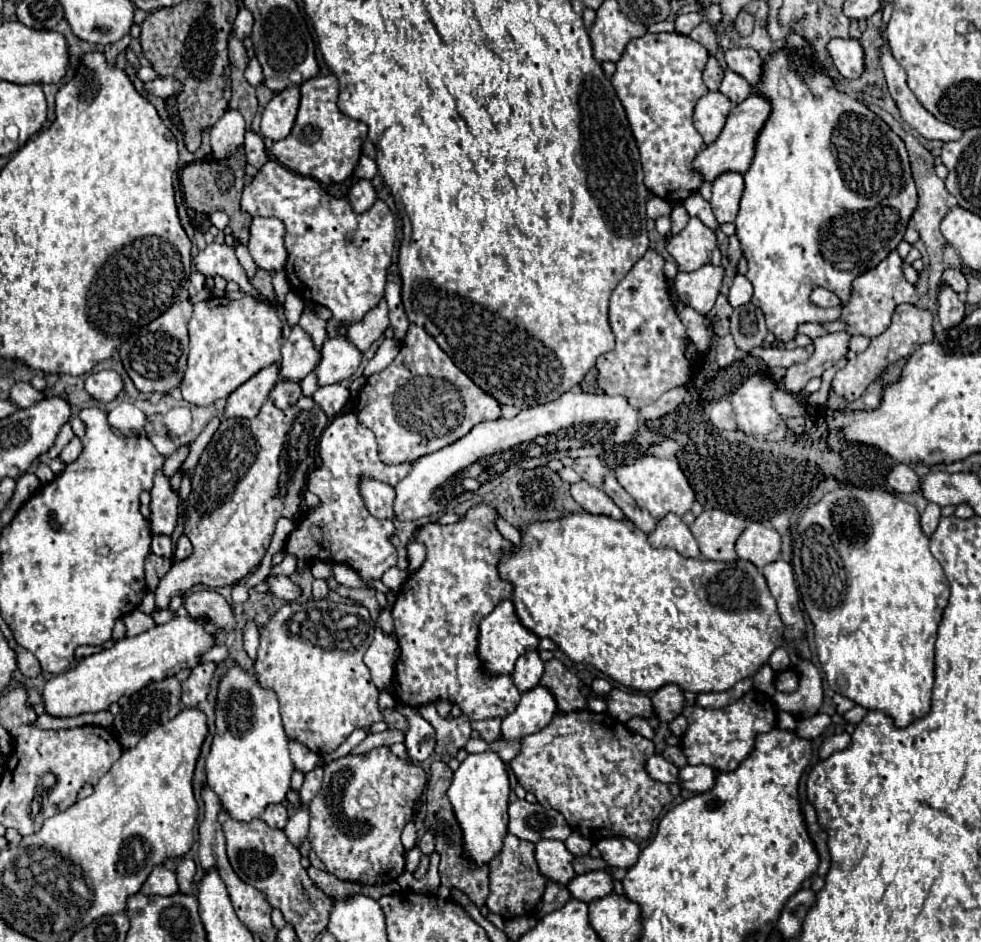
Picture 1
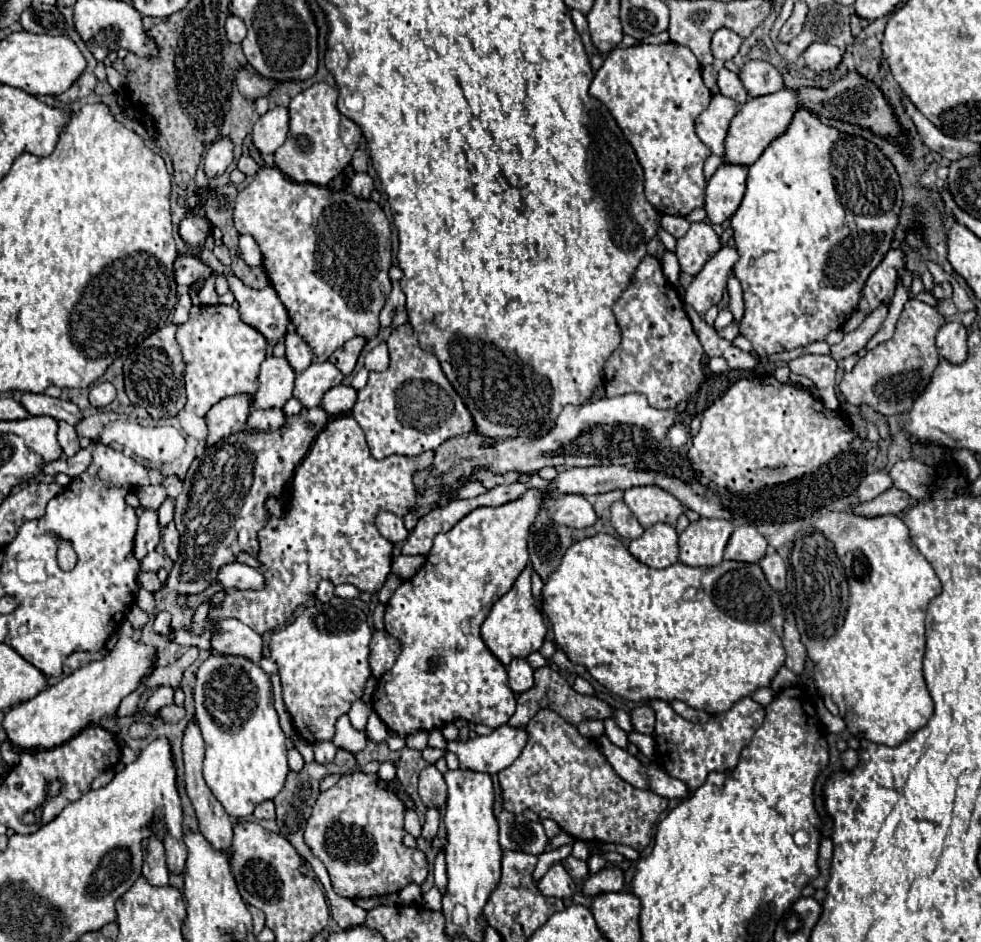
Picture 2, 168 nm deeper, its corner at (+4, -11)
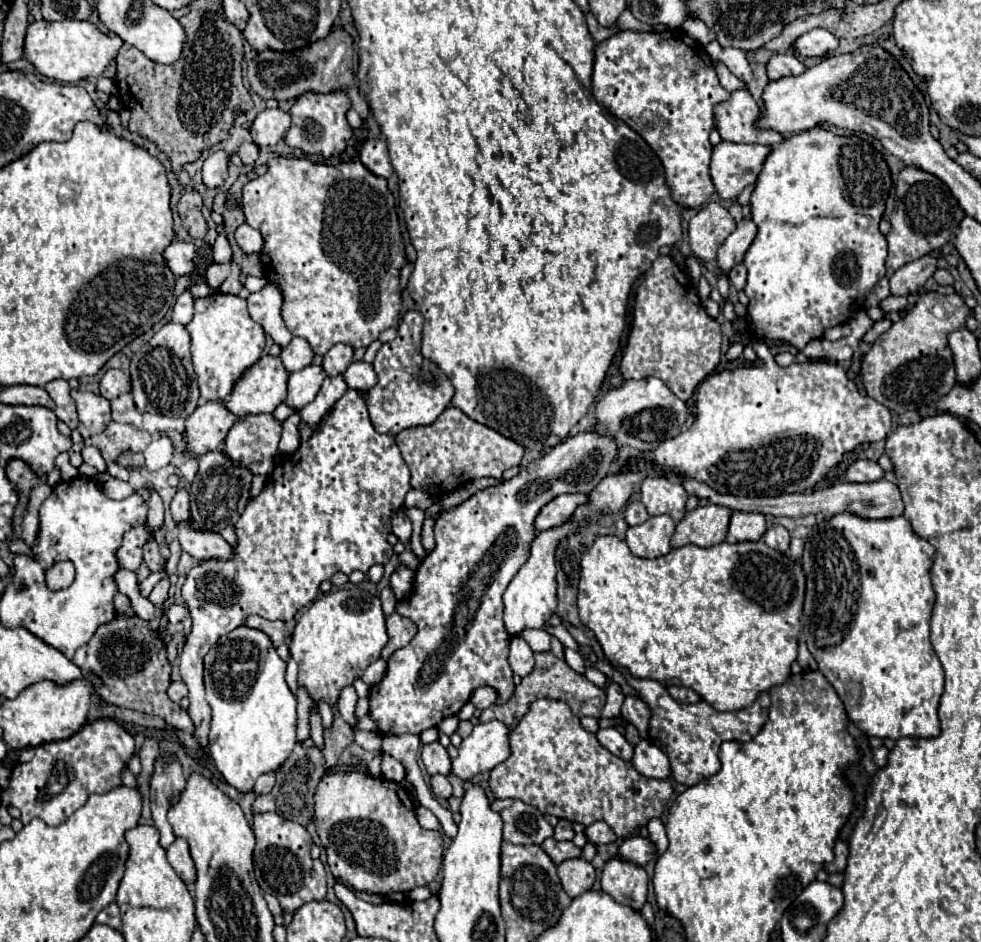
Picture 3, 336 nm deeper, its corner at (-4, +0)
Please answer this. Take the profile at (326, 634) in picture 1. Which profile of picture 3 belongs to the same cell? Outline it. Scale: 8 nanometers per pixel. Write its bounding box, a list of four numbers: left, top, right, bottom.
[289,587,387,703]

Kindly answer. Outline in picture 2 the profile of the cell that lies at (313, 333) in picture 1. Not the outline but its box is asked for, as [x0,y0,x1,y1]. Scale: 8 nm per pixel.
[285,332,313,372]

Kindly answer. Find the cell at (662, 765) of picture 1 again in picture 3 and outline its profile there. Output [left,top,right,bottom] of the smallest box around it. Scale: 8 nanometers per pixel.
[595,727,633,761]

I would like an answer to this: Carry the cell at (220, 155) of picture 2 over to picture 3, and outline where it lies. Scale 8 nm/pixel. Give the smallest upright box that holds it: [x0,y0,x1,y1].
[203,151,229,189]

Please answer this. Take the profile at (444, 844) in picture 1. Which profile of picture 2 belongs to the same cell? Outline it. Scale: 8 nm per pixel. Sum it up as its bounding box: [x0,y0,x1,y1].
[419,766,447,810]

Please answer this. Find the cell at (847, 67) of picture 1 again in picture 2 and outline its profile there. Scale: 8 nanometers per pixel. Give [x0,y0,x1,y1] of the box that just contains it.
[803,44,843,72]

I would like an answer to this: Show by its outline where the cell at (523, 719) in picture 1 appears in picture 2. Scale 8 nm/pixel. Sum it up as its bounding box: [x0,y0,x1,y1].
[447,724,529,774]

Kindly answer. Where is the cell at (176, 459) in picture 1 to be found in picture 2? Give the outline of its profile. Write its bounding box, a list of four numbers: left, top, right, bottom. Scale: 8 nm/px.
[137,486,167,508]

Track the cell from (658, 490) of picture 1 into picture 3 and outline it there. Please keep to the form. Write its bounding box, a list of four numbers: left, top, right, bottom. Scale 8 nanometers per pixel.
[641,475,689,523]

